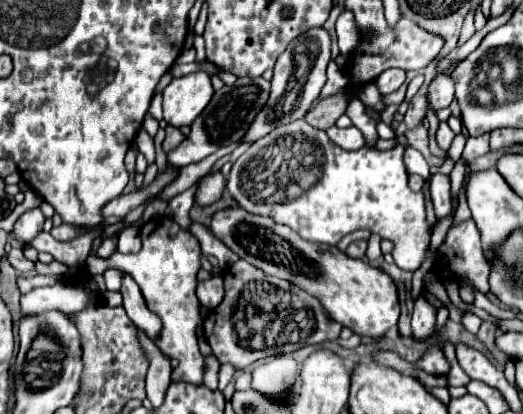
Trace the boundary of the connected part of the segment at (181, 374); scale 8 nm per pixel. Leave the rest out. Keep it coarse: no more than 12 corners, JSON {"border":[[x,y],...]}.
{"border":[[170,217],[140,227],[136,255],[89,255],[91,275],[134,277],[162,319],[172,381],[202,383],[198,239]]}

